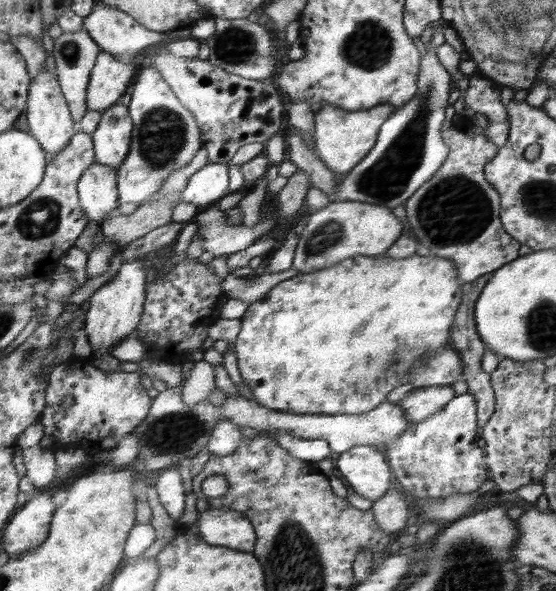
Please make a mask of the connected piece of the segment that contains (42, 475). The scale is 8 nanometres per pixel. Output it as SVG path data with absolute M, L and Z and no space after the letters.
M41 445L23 450L27 476L39 487L48 486L56 480L58 472L57 453Z

